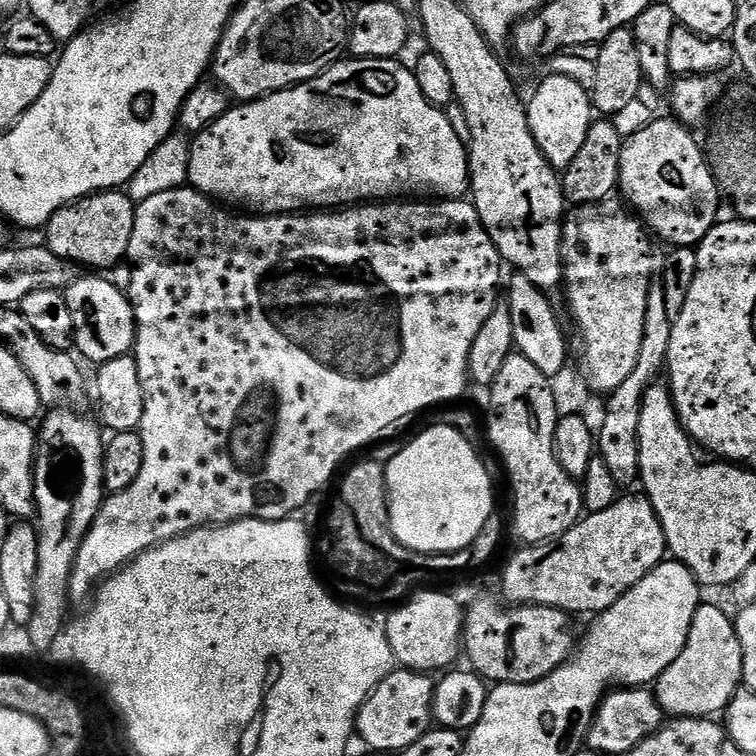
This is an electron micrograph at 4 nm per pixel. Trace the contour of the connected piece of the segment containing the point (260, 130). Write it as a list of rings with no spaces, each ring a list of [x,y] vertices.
[[[341,58],[336,63],[331,64],[327,70],[320,72],[312,80],[308,80],[304,84],[296,84],[293,88],[283,88],[281,92],[271,92],[269,96],[263,96],[257,100],[237,103],[235,106],[229,107],[228,111],[221,114],[213,124],[203,128],[195,133],[194,139],[191,141],[192,149],[190,150],[190,162],[188,163],[188,184],[200,191],[204,196],[212,197],[213,201],[223,202],[228,206],[235,206],[237,209],[243,210],[248,214],[259,214],[262,216],[282,216],[285,214],[300,214],[305,210],[336,210],[341,206],[356,206],[361,202],[388,202],[393,198],[460,198],[469,191],[470,181],[468,179],[468,149],[465,141],[458,138],[458,134],[454,134],[454,126],[448,120],[447,111],[443,108],[437,108],[435,104],[431,104],[426,98],[426,94],[422,94],[422,90],[418,90],[418,82],[416,81],[416,73],[411,67],[403,68],[399,59],[391,60],[366,60],[363,58]]]

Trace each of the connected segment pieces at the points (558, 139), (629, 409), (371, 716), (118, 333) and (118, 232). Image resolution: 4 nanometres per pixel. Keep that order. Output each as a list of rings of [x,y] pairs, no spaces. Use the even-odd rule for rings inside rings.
[[[548,76],[537,86],[536,93],[527,97],[526,107],[528,125],[542,155],[553,168],[568,168],[570,162],[574,162],[578,150],[582,150],[582,142],[586,142],[586,134],[594,119],[589,89],[585,85],[583,88],[572,76]]]
[[[653,278],[646,294],[646,324],[642,326],[642,347],[638,350],[638,362],[618,390],[607,393],[604,404],[604,417],[595,433],[596,447],[602,462],[610,470],[610,475],[618,486],[636,484],[640,474],[638,458],[638,422],[642,415],[642,398],[651,385],[665,371],[670,350],[670,334],[674,317],[666,314],[666,298],[662,295],[662,282]]]
[[[393,670],[366,698],[366,702],[360,707],[356,715],[355,735],[361,736],[370,747],[376,752],[392,752],[398,754],[406,746],[414,746],[422,734],[426,734],[429,728],[433,727],[432,699],[436,685],[431,675],[411,670]]]
[[[81,274],[63,293],[70,319],[74,321],[72,343],[85,361],[88,359],[92,366],[99,366],[110,362],[110,358],[129,355],[135,349],[136,319],[125,289],[111,284],[107,275]]]
[[[109,190],[106,192],[93,192],[80,200],[74,200],[49,218],[42,235],[45,236],[46,246],[58,258],[66,258],[84,270],[107,270],[121,263],[127,257],[130,246],[130,234],[134,234],[134,218],[136,217],[136,204],[127,191]]]

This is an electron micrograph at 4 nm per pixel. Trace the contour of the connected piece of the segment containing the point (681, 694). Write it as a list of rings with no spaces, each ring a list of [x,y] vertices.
[[[701,603],[694,614],[694,622],[690,626],[690,634],[686,638],[686,646],[666,670],[654,682],[656,701],[669,717],[702,716],[716,718],[728,707],[734,694],[742,688],[742,650],[738,647],[738,634],[731,615],[727,616],[716,604]]]

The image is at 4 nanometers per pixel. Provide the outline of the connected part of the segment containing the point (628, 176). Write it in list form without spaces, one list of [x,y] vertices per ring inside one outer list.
[[[675,118],[667,119],[650,121],[645,128],[638,129],[629,140],[627,137],[621,143],[618,192],[623,203],[651,229],[654,236],[656,231],[658,239],[665,240],[668,246],[696,248],[718,222],[719,216],[716,215],[720,212],[722,189],[716,183],[712,167],[708,165],[708,158],[701,141],[699,144],[695,134],[692,133],[695,131]]]

